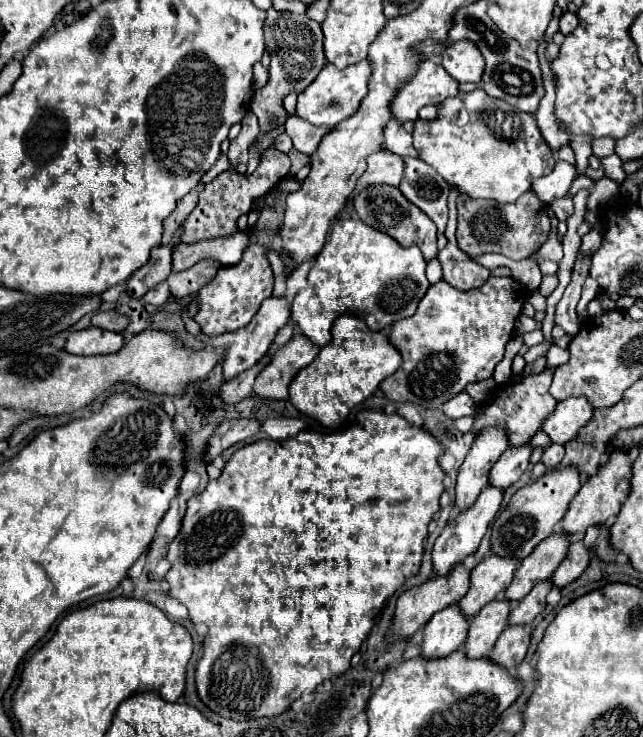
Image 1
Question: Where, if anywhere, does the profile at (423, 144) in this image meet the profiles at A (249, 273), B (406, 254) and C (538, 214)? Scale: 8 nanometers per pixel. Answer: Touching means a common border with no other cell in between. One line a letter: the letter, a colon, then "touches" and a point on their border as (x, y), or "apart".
A: apart
B: apart
C: touches (494, 201)

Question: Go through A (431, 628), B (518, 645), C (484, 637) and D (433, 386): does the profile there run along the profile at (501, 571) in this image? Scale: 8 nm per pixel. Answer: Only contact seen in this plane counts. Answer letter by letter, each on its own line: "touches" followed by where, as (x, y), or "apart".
A: touches (462, 610)
B: apart
C: touches (486, 604)
D: apart

